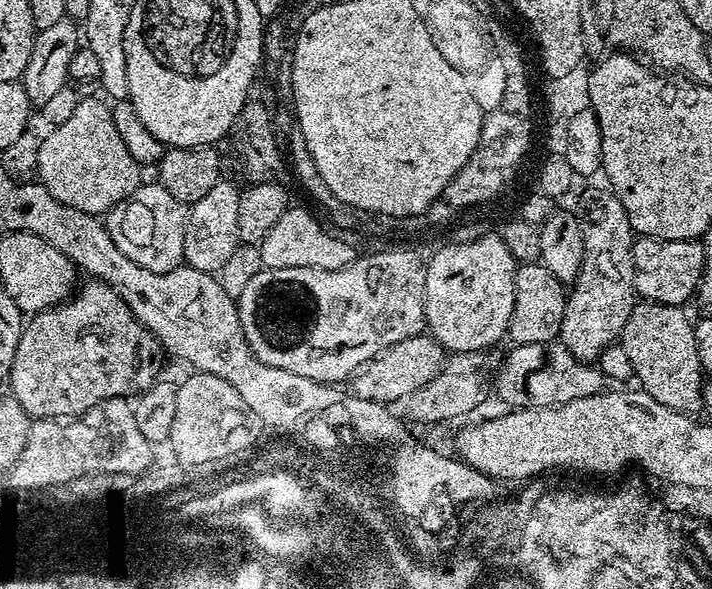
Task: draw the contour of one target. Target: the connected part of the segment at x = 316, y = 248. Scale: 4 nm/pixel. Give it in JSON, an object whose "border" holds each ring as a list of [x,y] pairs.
{"border":[[[290,206],[274,222],[270,234],[262,238],[258,245],[260,264],[265,268],[289,268],[290,266],[306,266],[314,270],[342,270],[351,260],[356,259],[358,252],[354,250],[335,231],[327,232],[304,208]]]}

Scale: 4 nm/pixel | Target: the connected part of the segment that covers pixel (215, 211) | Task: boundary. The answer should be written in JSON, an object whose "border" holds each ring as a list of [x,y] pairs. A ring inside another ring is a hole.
{"border":[[[224,178],[187,209],[184,225],[184,264],[187,267],[220,274],[220,271],[231,262],[236,247],[241,247],[242,244],[238,234],[240,194],[241,189],[235,188],[227,178]]]}

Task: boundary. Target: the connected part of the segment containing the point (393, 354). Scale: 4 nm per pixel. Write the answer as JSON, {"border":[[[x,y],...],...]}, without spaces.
{"border":[[[430,334],[411,336],[386,350],[382,350],[375,358],[367,360],[361,368],[357,368],[350,380],[350,385],[352,384],[351,395],[357,400],[369,400],[372,404],[383,404],[385,406],[395,400],[403,400],[415,388],[428,382],[435,372],[439,372],[440,365],[444,363],[445,359],[445,349],[441,348],[440,343],[433,336]]]}

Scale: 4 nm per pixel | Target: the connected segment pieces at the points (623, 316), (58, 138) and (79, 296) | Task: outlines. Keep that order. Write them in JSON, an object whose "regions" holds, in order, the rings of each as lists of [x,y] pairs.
{"regions":[[[[585,187],[575,200],[582,234],[582,266],[567,293],[558,340],[575,360],[596,362],[602,350],[619,341],[620,331],[638,303],[632,257],[634,233],[622,202],[607,187]]],[[[80,98],[74,114],[51,131],[40,141],[38,180],[58,202],[89,212],[91,216],[100,216],[140,187],[141,165],[130,158],[130,150],[126,150],[126,142],[122,142],[122,134],[118,134],[118,126],[114,126],[107,103]]],[[[88,282],[71,298],[44,312],[44,418],[76,418],[115,396],[139,393],[153,383],[158,341],[134,318],[122,298],[110,285]]]]}

